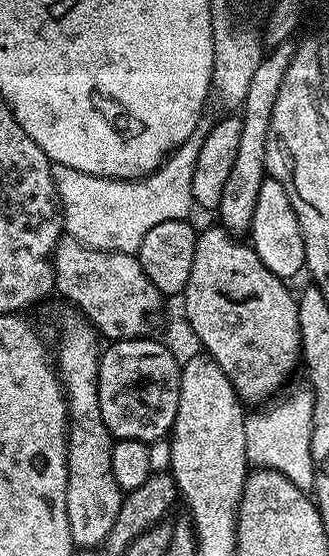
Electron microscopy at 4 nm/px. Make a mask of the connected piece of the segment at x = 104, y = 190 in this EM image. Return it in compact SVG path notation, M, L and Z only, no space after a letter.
M203 134L191 135L153 175L147 175L145 179L94 177L90 173L78 173L78 169L70 169L70 165L53 163L54 185L58 189L60 208L64 211L64 231L87 247L136 255L146 233L150 233L154 225L188 219L194 211L194 165L203 140Z

